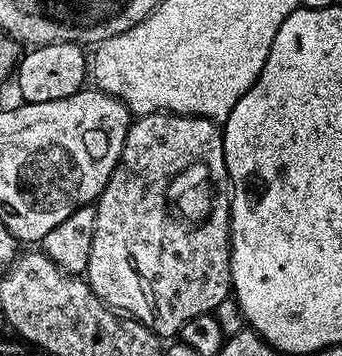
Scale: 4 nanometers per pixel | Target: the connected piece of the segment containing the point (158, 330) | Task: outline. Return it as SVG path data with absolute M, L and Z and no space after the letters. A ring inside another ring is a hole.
M152 113L146 117L137 117L127 131L125 146L121 152L119 163L95 202L97 218L95 219L95 239L91 243L91 259L87 270L89 285L99 295L110 309L126 316L133 317L143 323L153 333L162 339L180 334L183 323L195 319L204 313L213 313L224 300L231 297L231 259L229 258L229 203L231 200L231 186L227 169L211 167L201 171L199 175L189 175L187 159L189 155L199 155L209 149L211 135L221 135L222 126L218 122L206 117L189 117L186 113Z

